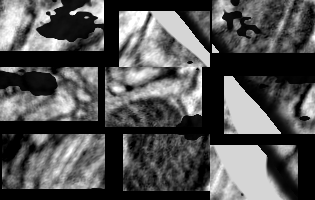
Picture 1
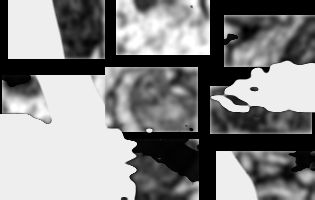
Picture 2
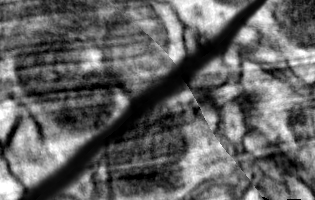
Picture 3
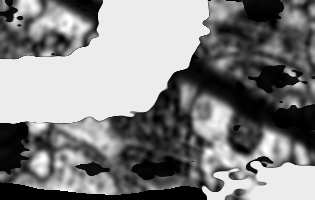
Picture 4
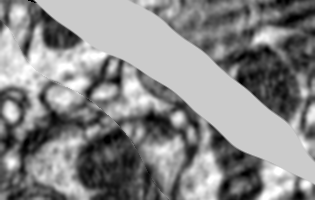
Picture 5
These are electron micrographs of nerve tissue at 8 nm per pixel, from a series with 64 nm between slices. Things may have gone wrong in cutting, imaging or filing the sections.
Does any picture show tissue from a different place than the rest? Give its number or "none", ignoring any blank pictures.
none

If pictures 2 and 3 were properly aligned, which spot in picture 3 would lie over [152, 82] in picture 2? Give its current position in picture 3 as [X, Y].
[135, 9]

